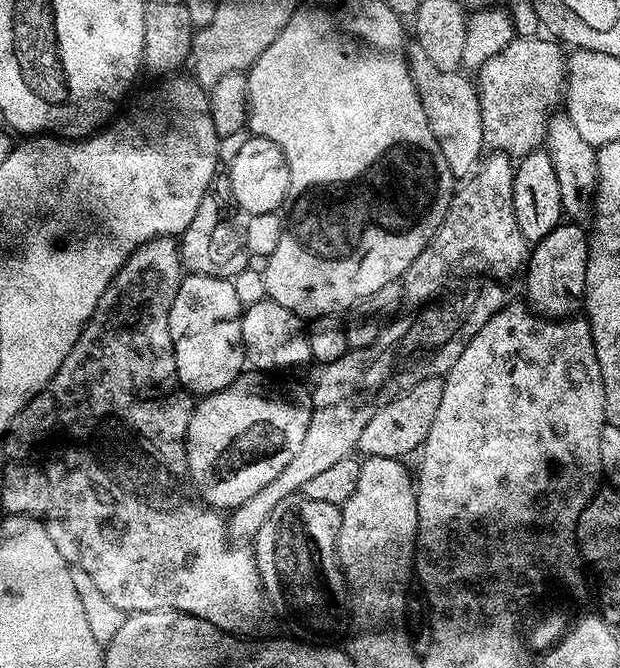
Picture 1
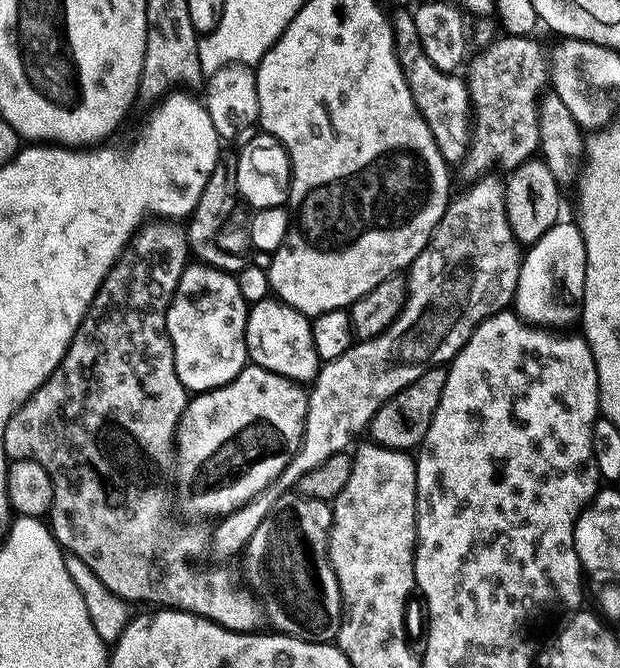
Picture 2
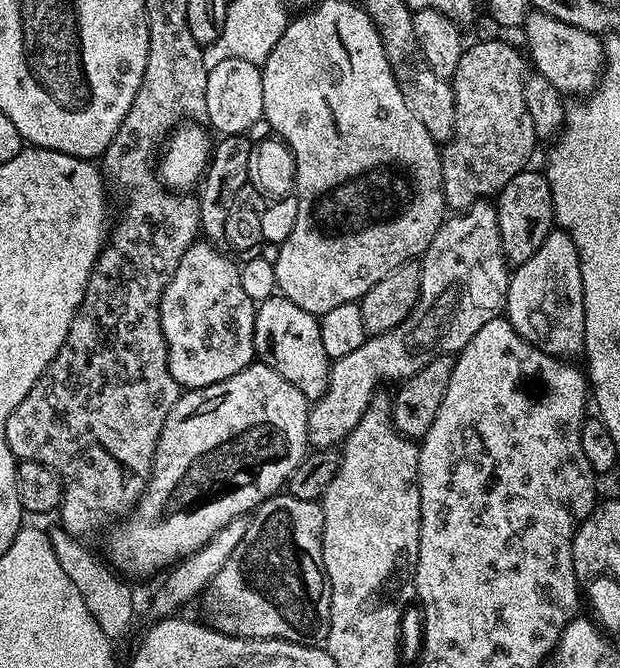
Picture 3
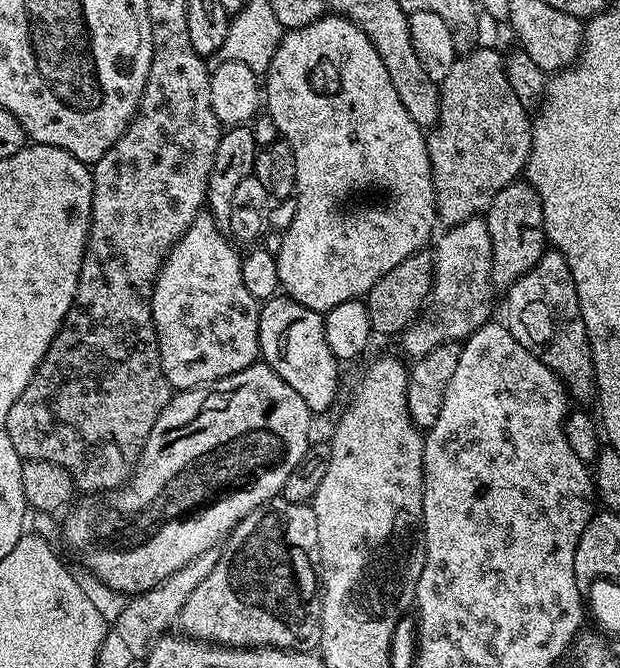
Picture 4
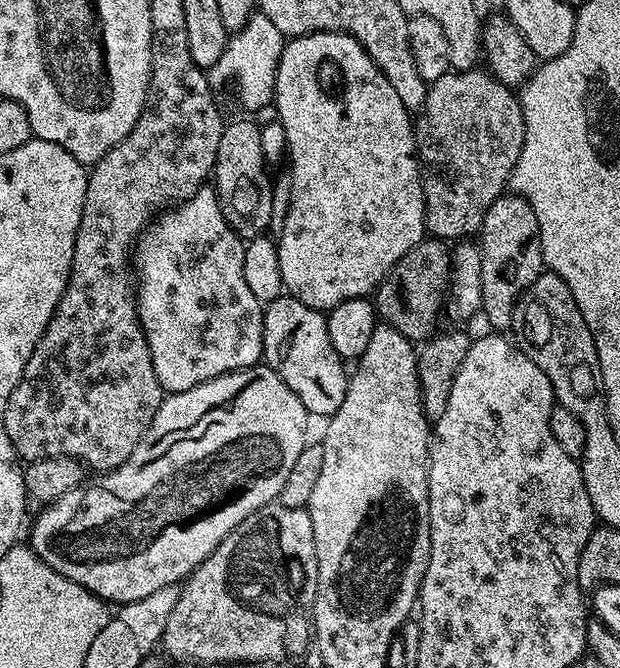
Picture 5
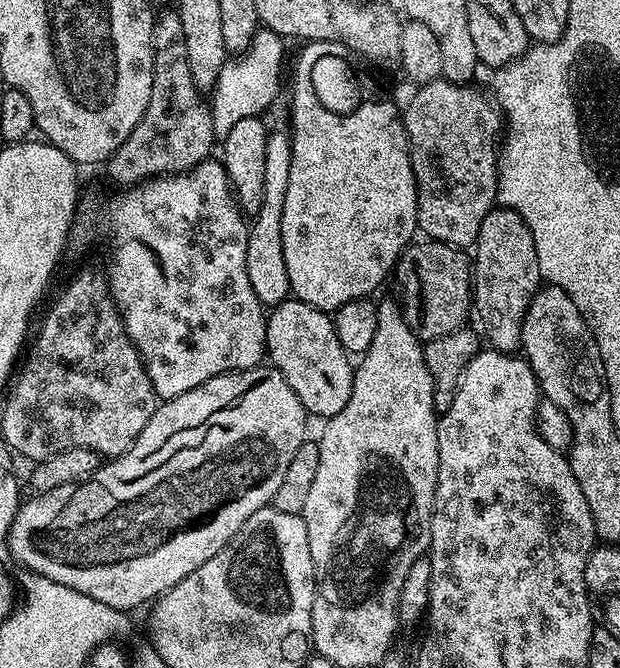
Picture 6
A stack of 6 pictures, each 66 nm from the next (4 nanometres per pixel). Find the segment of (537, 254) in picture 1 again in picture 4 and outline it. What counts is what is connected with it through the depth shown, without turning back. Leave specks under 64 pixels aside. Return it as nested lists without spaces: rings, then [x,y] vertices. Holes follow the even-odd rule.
[[[555,250],[545,254],[525,276],[518,278],[507,289],[508,320],[510,334],[530,354],[534,354],[564,382],[573,397],[580,400],[596,396],[596,371],[590,342],[586,334],[586,322],[582,322],[582,306],[578,302],[578,290],[570,274],[570,266],[562,253]]]

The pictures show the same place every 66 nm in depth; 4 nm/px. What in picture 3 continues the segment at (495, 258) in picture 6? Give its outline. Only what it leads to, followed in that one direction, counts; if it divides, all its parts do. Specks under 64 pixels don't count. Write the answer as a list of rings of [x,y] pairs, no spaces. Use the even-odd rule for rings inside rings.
[[[525,170],[510,182],[495,197],[496,213],[498,214],[498,230],[502,238],[502,250],[509,265],[515,266],[526,262],[546,242],[549,232],[554,228],[552,215],[552,195],[548,185],[548,177],[543,171]]]

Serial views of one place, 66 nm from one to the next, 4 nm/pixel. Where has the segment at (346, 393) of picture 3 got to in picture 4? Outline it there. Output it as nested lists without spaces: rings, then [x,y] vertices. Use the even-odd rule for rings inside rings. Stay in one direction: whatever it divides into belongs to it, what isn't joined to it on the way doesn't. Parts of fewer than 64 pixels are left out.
[[[477,218],[453,224],[435,241],[432,294],[419,316],[399,333],[400,348],[413,361],[430,354],[434,346],[463,342],[482,325],[489,323],[492,312],[492,239],[487,219]]]

